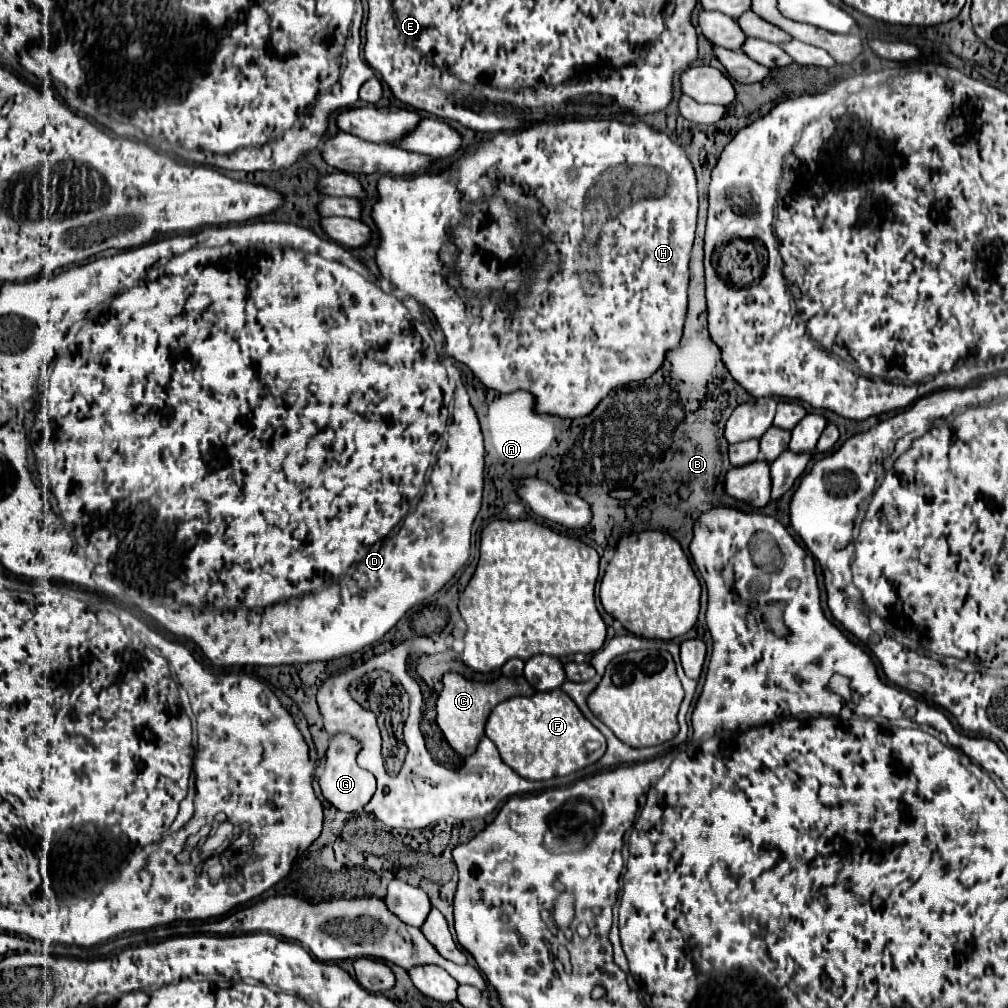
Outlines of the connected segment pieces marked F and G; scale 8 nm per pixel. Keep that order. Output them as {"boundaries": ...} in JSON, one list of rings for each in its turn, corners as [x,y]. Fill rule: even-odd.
{"boundaries":[[[[554,688],[534,696],[514,696],[500,702],[488,716],[486,736],[496,744],[502,760],[522,778],[548,780],[566,776],[600,760],[606,752],[606,738],[584,718],[574,700]]],[[[350,734],[334,736],[330,740],[328,752],[326,752],[326,764],[324,764],[324,772],[320,776],[320,788],[322,788],[324,798],[342,812],[362,810],[376,792],[376,778],[368,770],[362,770],[356,762],[358,752],[360,752],[360,744]]]]}

